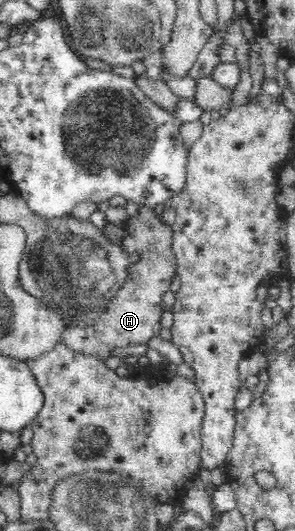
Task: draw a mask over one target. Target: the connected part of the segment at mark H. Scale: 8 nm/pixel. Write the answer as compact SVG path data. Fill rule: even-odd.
M139 208L139 214L130 218L124 229L122 243L126 251L136 260L130 278L116 296L109 301L108 308L96 324L84 327L68 326L60 342L67 348L106 359L114 347L142 345L159 335L161 330L162 296L168 290L177 268L173 252L169 247L171 227L160 220L154 211Z

